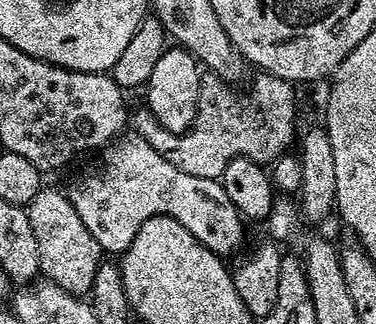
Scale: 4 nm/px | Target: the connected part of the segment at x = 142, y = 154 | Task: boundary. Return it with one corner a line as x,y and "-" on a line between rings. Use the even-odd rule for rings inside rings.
134,137
121,139
117,140
118,147
107,146
101,152
102,160
68,187
72,205
76,213
80,213
80,221
84,221
84,229
96,237
103,252
126,251
140,225
153,215
167,215
180,221
200,245
217,255
229,257
241,245
246,235
242,228
244,220
236,205
228,201
228,193
224,193
219,180
192,177
192,173
176,169
172,161
164,161
164,157
156,153
153,143

